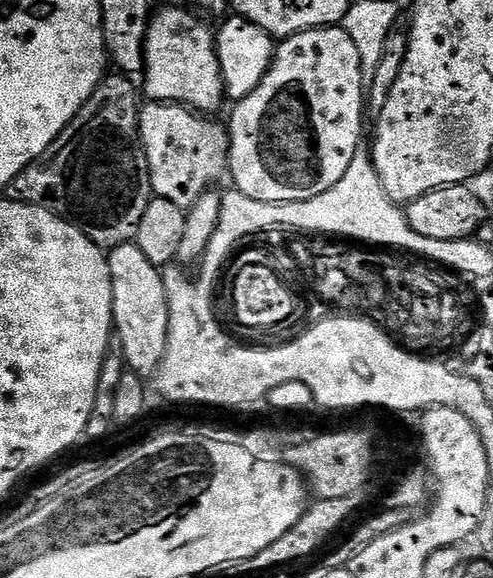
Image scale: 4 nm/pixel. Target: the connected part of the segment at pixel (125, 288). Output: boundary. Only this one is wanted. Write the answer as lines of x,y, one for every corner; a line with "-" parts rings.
134,243
119,245
107,253
113,283
113,333
121,339
123,359
130,372
154,374
165,355
169,335
169,303
160,266
145,259
145,251

